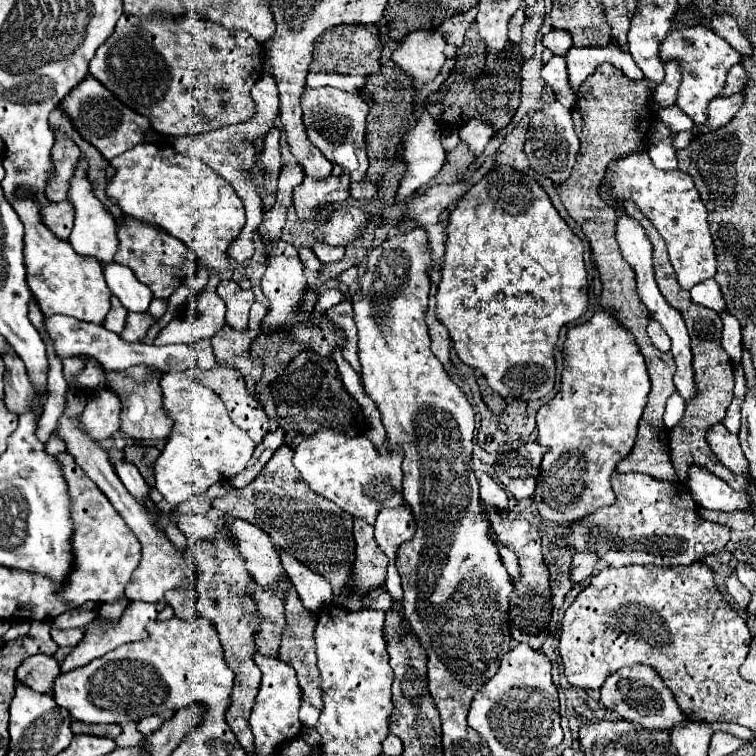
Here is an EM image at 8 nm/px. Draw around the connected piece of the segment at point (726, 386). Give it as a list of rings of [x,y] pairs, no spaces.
[[[625,203],[625,211],[637,219],[643,229],[645,229],[645,235],[647,239],[651,241],[653,245],[653,269],[655,269],[655,279],[657,279],[657,285],[663,293],[663,297],[667,299],[667,303],[677,309],[681,315],[683,315],[683,321],[689,329],[689,335],[691,335],[691,351],[693,351],[693,367],[695,367],[695,381],[697,381],[697,389],[699,389],[699,395],[691,401],[687,401],[687,409],[685,409],[685,417],[671,429],[671,439],[669,439],[669,456],[671,463],[675,467],[678,479],[681,482],[685,482],[687,479],[687,469],[689,465],[698,465],[705,467],[719,477],[723,477],[729,487],[735,489],[735,491],[749,491],[751,483],[745,479],[745,477],[737,477],[735,473],[731,473],[715,455],[713,451],[707,447],[707,441],[705,441],[705,433],[707,429],[713,425],[713,423],[721,423],[723,417],[725,417],[725,411],[729,407],[729,403],[733,401],[733,369],[731,369],[731,357],[725,353],[723,345],[721,345],[721,331],[723,331],[723,321],[719,317],[717,311],[713,309],[707,309],[707,307],[701,307],[697,303],[691,301],[689,297],[689,291],[681,289],[679,283],[677,283],[677,277],[675,277],[675,271],[667,259],[667,251],[665,251],[665,241],[661,239],[661,235],[657,233],[657,229],[649,223],[649,219],[645,219],[639,209],[633,205],[633,203]]]

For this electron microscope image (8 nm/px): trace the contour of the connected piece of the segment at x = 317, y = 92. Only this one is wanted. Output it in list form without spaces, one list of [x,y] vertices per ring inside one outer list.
[[[305,87],[301,97],[303,107],[303,123],[307,127],[307,139],[333,163],[341,165],[343,171],[351,177],[351,181],[363,181],[367,173],[367,153],[365,153],[365,117],[367,103],[353,93],[345,93],[335,87]]]

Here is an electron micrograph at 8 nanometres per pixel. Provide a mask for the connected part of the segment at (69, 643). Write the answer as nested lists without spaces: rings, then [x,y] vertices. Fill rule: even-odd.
[[[55,629],[53,639],[59,647],[75,647],[83,639],[83,629],[65,629],[65,631]]]

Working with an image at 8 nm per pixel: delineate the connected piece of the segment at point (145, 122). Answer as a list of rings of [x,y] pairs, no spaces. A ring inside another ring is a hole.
[[[85,79],[81,85],[77,85],[65,99],[63,99],[63,109],[73,117],[75,127],[79,129],[79,133],[83,135],[83,139],[87,139],[89,143],[93,143],[107,161],[111,161],[113,157],[125,153],[127,149],[143,143],[143,133],[151,129],[149,119],[145,119],[143,115],[131,111],[129,107],[125,107],[111,91],[107,91],[97,79]]]

